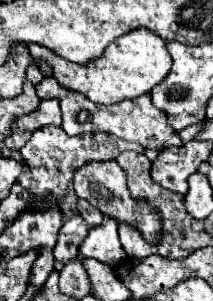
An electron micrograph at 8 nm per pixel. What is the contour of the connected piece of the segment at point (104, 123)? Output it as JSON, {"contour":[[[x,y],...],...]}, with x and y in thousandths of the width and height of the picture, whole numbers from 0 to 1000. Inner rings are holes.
{"contour":[[[221,256],[174,282],[174,316],[192,329],[277,329],[286,369],[296,369],[296,429],[315,449],[371,449],[418,435],[512,435],[559,462],[634,468],[681,495],[737,495],[737,502],[859,482],[831,435],[803,415],[784,415],[784,389],[709,342],[709,316],[662,316],[653,329],[596,329],[521,355],[465,355],[455,342],[427,342],[408,322],[352,302],[296,296],[277,276],[258,276],[249,256]]]}

